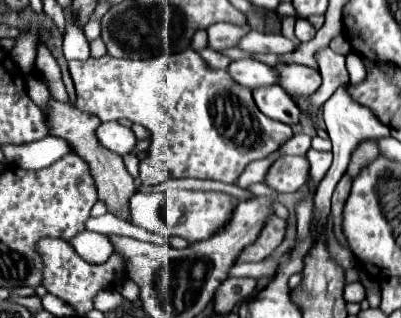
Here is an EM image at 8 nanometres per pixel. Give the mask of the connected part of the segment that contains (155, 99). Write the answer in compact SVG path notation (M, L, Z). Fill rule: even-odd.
M191 49L177 55L159 55L139 61L115 59L111 55L99 59L89 57L87 61L71 61L69 71L77 91L77 109L97 115L101 121L129 119L131 123L139 123L149 129L150 146L147 156L139 163L139 179L143 185L159 185L167 179L179 177L213 179L235 185L251 161L267 157L293 137L289 125L269 119L257 109L247 87L235 83L227 71L207 67L201 57L191 57Z

